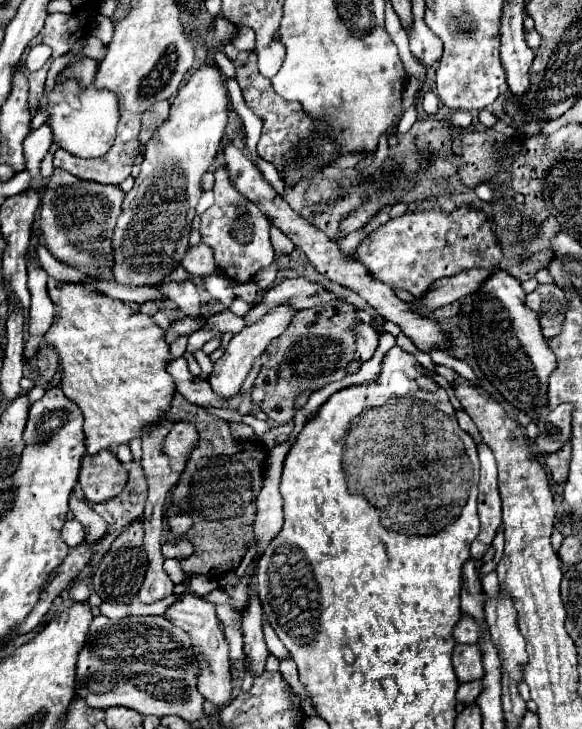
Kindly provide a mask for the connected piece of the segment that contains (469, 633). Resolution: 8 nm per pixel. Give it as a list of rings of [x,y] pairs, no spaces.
[[[464,615],[454,629],[454,639],[458,643],[476,643],[478,637],[480,637],[480,625],[476,623],[476,619]]]

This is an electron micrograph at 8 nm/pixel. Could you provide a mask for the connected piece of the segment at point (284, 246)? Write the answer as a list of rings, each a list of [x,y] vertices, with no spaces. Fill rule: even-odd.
[[[272,227],[272,229],[270,229],[270,235],[272,235],[272,245],[274,245],[276,255],[280,255],[280,251],[284,251],[284,255],[290,255],[290,253],[296,249],[294,243],[292,243],[280,229]]]

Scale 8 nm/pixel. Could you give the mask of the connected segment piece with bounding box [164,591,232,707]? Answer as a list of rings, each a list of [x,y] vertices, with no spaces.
[[[184,593],[174,605],[168,607],[166,619],[170,619],[176,627],[184,629],[192,643],[194,643],[194,651],[198,653],[198,661],[200,661],[200,677],[198,677],[198,691],[216,707],[226,705],[232,699],[232,677],[230,677],[230,657],[228,657],[228,643],[224,639],[222,629],[218,627],[218,617],[216,617],[216,609],[212,603],[204,601],[202,597],[196,597],[192,593]]]

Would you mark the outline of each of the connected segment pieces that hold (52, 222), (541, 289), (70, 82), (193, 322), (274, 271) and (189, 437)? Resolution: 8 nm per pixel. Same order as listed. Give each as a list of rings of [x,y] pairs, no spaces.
[[[54,169],[52,179],[42,191],[40,233],[48,251],[70,267],[108,265],[112,261],[112,231],[120,215],[124,191],[114,185],[80,181],[64,169]]]
[[[554,283],[538,285],[538,289],[526,297],[526,305],[538,315],[546,339],[552,339],[560,333],[566,315],[566,303],[566,293]]]
[[[64,79],[64,83],[56,83],[52,93],[44,93],[40,97],[38,109],[46,113],[46,123],[52,129],[54,143],[58,143],[58,147],[68,151],[70,155],[90,159],[102,157],[110,151],[120,119],[118,99],[116,95],[112,95],[112,91],[100,91],[94,87],[94,83],[88,87],[80,87],[74,79]]]
[[[184,317],[184,319],[180,319],[180,321],[174,321],[172,329],[166,331],[166,341],[172,343],[172,341],[176,341],[180,335],[192,335],[192,333],[198,331],[198,329],[202,329],[198,319],[188,319],[188,317]]]
[[[274,261],[272,265],[260,269],[260,271],[258,271],[258,287],[260,287],[260,289],[272,287],[272,283],[278,279],[278,271],[280,271],[280,267],[276,267],[276,261]]]
[[[180,421],[172,425],[166,441],[164,441],[164,451],[168,457],[176,459],[180,455],[188,455],[194,447],[198,445],[198,431],[192,423]]]

